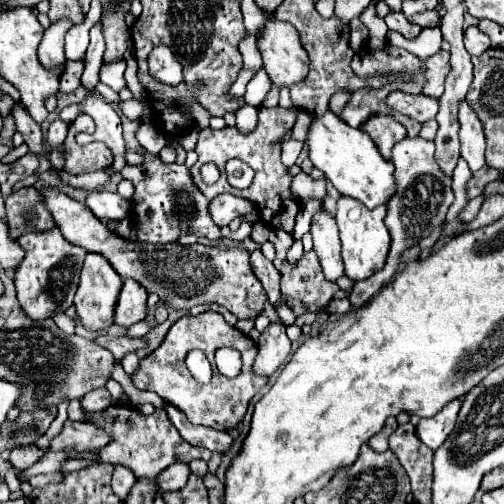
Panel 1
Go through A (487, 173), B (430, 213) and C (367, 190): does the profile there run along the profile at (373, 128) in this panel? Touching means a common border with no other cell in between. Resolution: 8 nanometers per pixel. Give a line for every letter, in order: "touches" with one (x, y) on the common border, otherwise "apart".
A: apart
B: touches (394, 145)
C: touches (374, 144)

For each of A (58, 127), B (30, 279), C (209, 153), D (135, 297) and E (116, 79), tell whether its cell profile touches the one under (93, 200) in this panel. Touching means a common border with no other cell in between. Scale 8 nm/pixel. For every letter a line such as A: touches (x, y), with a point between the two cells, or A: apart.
A: apart
B: apart
C: apart
D: apart
E: apart

